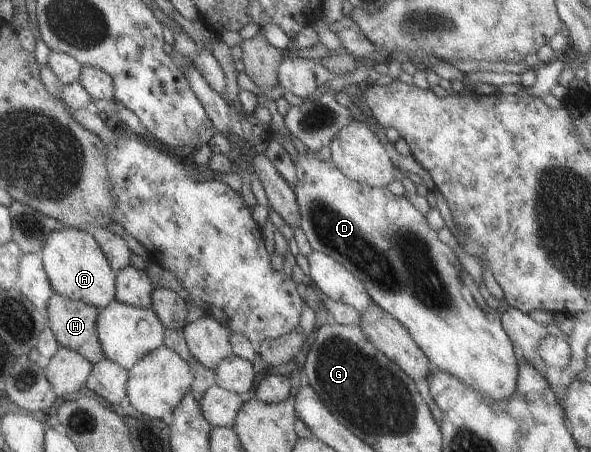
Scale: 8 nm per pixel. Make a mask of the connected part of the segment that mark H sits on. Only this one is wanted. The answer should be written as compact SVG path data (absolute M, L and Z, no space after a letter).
M53 292L47 310L47 326L51 327L59 346L77 351L92 365L104 359L96 325L101 308Z

